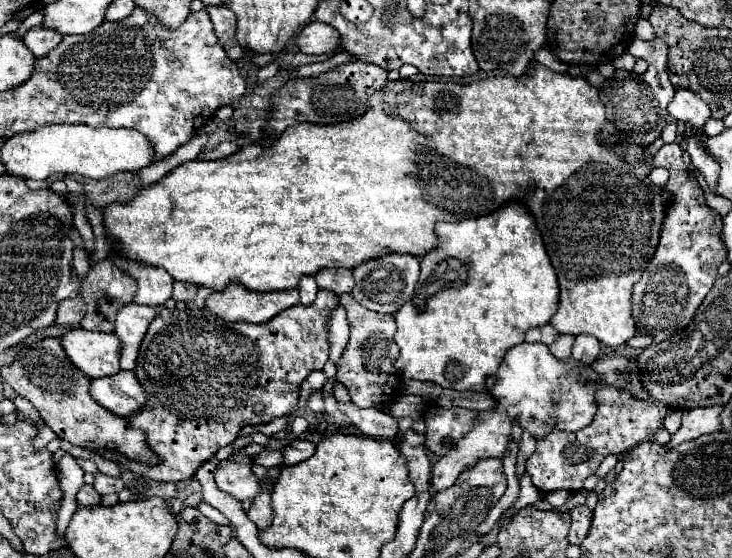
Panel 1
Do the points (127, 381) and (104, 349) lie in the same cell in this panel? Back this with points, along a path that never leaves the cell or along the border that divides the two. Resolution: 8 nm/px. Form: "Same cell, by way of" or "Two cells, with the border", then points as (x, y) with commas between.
Two cells, with the border (92, 379), (104, 378), (105, 376), (114, 376), (115, 374), (118, 374), (121, 370)

